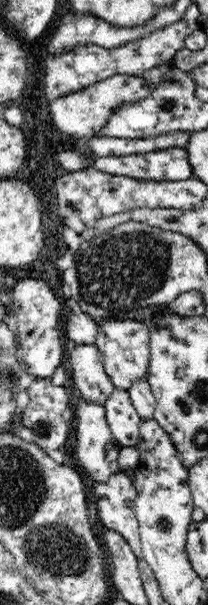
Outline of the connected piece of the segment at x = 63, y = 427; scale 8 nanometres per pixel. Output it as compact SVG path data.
M36 377L27 388L29 402L21 415L23 426L32 430L35 444L44 452L50 450L64 451L68 442L68 422L62 414L68 408L68 391L62 386L55 386L51 378Z

